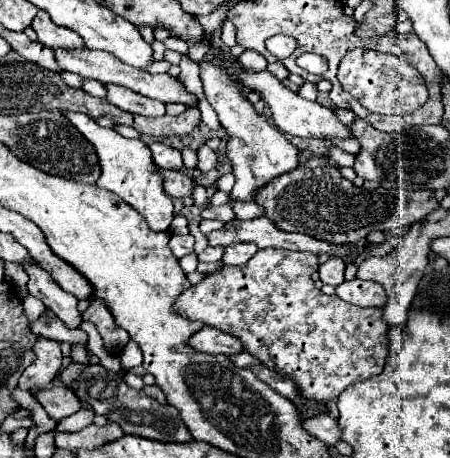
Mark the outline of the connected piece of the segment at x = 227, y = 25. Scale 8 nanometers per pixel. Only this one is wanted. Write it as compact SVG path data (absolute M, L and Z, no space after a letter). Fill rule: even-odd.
M226 19L223 23L221 39L223 43L229 48L232 48L237 45L236 29L233 23L228 19Z

